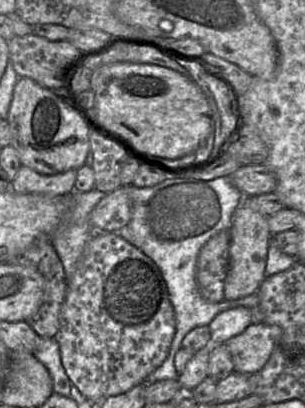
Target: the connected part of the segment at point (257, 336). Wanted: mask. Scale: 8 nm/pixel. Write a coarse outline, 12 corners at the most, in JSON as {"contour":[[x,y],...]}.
{"contour":[[249,325],[227,340],[234,372],[252,374],[268,361],[279,326]]}

